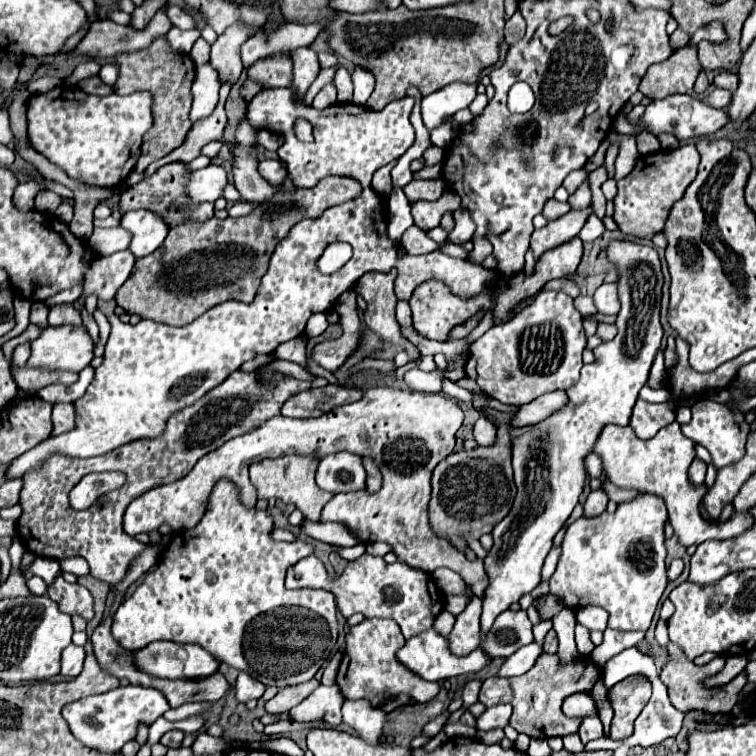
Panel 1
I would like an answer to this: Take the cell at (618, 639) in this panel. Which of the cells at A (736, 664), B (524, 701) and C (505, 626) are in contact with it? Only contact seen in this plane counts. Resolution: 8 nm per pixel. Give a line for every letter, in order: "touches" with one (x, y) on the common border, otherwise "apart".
A: apart
B: touches (593, 662)
C: apart

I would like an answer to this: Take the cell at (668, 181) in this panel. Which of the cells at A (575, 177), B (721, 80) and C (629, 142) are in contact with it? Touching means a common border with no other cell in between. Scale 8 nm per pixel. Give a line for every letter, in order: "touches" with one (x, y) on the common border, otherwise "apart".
A: apart
B: apart
C: touches (631, 169)

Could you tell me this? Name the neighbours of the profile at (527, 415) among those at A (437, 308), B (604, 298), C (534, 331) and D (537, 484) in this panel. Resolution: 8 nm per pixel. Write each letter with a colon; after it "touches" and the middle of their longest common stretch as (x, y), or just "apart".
A: apart
B: apart
C: touches (543, 394)
D: touches (556, 410)

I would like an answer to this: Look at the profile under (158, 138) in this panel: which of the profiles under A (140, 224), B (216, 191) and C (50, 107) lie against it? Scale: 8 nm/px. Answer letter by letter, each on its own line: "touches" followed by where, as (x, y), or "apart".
A: apart
B: apart
C: touches (152, 116)

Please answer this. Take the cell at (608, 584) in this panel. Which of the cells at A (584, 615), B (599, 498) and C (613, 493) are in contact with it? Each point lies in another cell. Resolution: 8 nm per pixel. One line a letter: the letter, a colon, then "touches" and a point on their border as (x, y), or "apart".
A: touches (597, 606)
B: touches (594, 516)
C: touches (628, 500)

